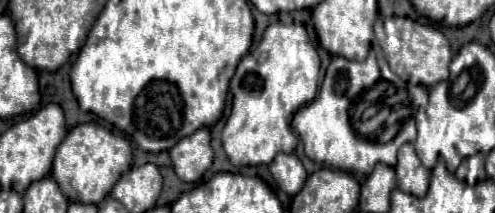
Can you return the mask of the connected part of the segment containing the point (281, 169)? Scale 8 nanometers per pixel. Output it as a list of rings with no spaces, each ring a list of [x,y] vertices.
[[[294,154],[276,156],[276,160],[272,160],[272,164],[270,164],[270,172],[272,172],[272,178],[276,180],[278,188],[290,196],[298,194],[308,178],[302,162]]]

